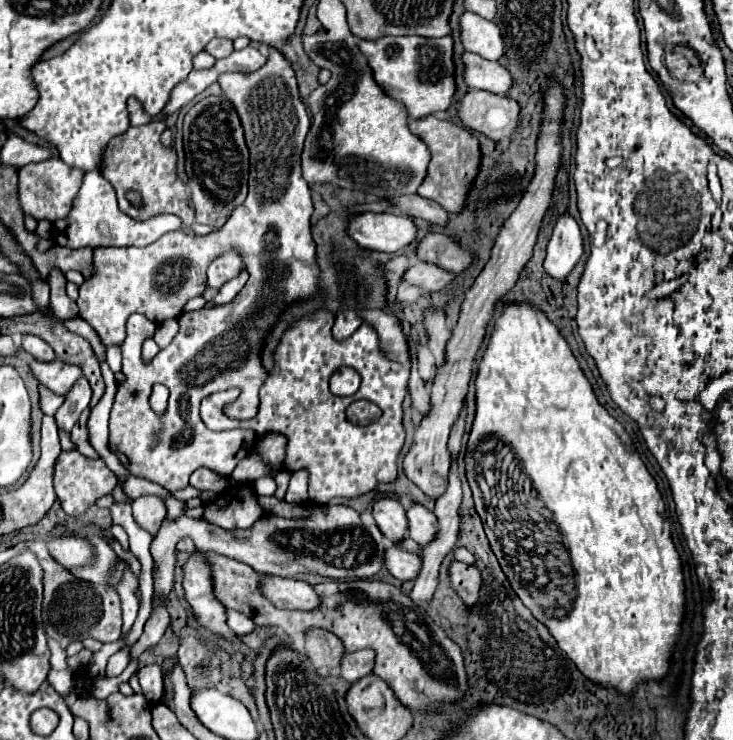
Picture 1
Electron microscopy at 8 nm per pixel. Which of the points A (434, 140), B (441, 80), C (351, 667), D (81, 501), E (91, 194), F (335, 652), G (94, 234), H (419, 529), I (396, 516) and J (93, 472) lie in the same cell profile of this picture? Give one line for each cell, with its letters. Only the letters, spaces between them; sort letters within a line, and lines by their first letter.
A
B
C
D J
E G
F
H
I

